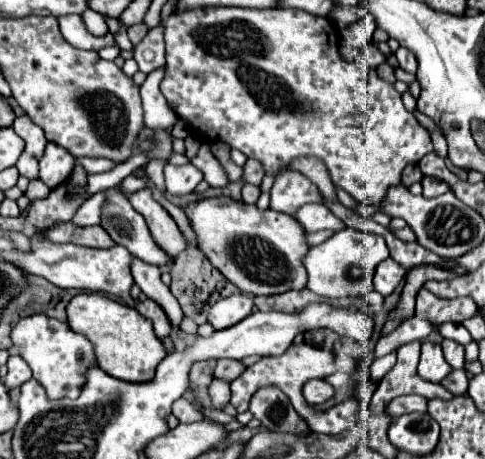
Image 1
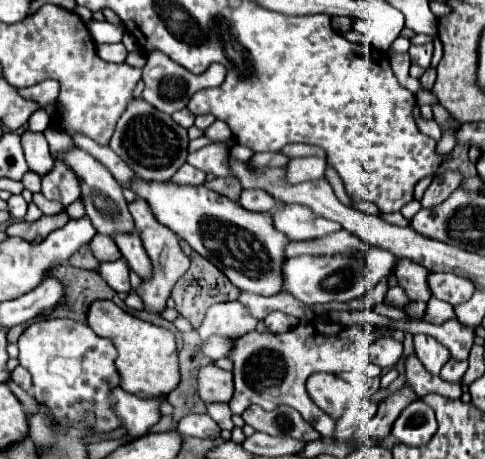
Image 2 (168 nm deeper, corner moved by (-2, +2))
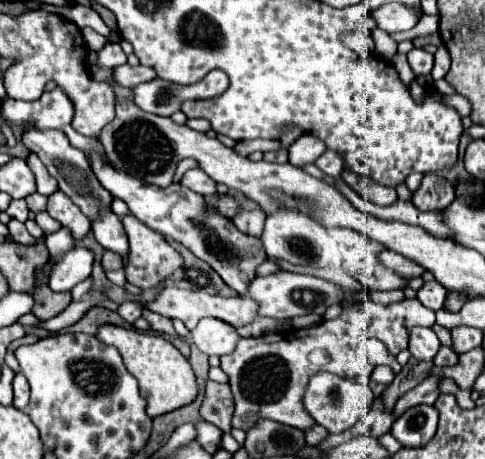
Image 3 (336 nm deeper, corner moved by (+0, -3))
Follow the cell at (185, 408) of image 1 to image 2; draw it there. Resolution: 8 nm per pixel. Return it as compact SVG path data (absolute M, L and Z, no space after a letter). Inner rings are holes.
M184 415L180 421L178 421L178 431L184 435L184 437L210 437L210 439L216 439L220 437L220 427L216 425L216 421L210 417L210 415Z

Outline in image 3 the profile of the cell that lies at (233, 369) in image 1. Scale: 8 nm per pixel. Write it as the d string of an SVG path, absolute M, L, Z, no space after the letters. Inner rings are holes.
M208 380L206 396L204 396L200 414L206 422L218 426L222 432L230 432L232 430L230 422L232 422L232 414L234 414L234 402L232 402L230 386Z

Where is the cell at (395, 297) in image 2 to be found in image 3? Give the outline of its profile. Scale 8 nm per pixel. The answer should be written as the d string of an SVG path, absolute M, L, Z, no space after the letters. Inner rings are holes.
M404 300L400 304L344 304L342 314L334 320L320 322L310 328L290 330L290 334L268 332L258 338L240 338L234 352L222 356L220 368L230 378L230 388L234 394L236 412L232 426L240 430L250 430L258 420L268 418L292 428L306 430L314 420L302 410L302 394L310 374L318 370L328 370L346 378L370 376L374 364L356 362L356 348L364 338L376 336L384 342L390 356L408 348L408 328L414 326L434 326L436 316L430 308L422 306L420 300Z

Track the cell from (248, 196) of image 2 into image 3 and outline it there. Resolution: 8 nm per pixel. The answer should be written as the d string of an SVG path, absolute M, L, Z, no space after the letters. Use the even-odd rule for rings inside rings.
M250 206L250 210L246 210L246 214L238 214L238 218L234 218L234 224L242 234L260 238L264 218L266 218L266 214L262 214L262 210L258 210L258 206Z

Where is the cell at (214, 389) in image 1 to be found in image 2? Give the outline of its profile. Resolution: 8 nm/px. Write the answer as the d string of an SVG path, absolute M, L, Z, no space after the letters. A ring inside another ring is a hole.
M208 403L208 415L222 427L222 429L232 429L232 411L228 407L228 403Z

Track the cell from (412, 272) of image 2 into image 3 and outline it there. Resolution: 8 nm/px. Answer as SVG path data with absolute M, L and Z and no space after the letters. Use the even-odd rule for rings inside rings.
M426 282L424 288L418 290L418 300L426 304L430 310L438 312L444 308L446 302L446 288L440 282Z

